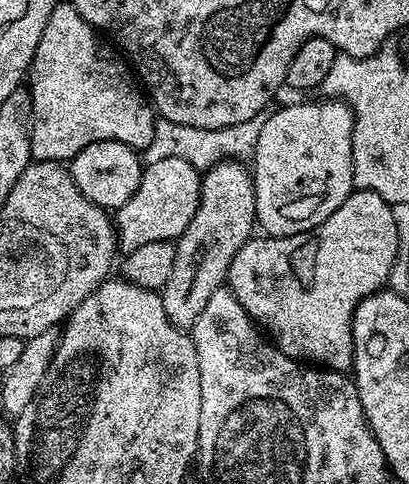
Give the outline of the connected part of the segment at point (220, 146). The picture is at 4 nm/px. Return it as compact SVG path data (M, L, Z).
M268 113L254 115L254 119L246 119L246 123L234 123L221 129L203 129L202 127L182 127L182 123L170 123L157 120L154 127L154 139L150 139L150 147L142 150L144 165L158 163L162 159L177 157L186 159L194 168L201 171L213 169L219 161L244 159L255 153L258 143L258 131L262 131L262 123L266 123Z

